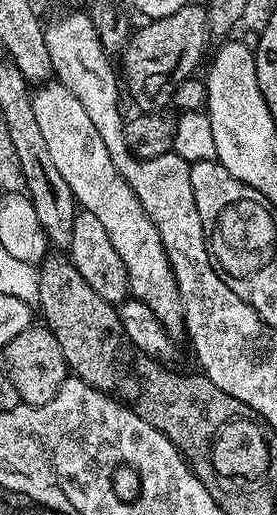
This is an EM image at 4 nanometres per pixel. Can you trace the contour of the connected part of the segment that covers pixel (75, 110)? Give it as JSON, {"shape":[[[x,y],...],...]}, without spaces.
{"shape":[[[46,81],[33,92],[32,113],[36,113],[40,134],[48,144],[48,154],[56,169],[60,169],[60,177],[68,181],[75,203],[83,211],[96,213],[100,225],[108,229],[108,241],[116,245],[116,253],[120,253],[128,273],[129,294],[144,301],[167,331],[181,332],[184,327],[182,298],[170,268],[170,258],[160,241],[160,233],[152,217],[144,213],[144,205],[140,205],[132,185],[128,185],[116,165],[112,165],[112,157],[108,157],[104,140],[100,133],[96,133],[96,125],[92,125],[84,105],[76,101],[74,94],[63,83]]]}

